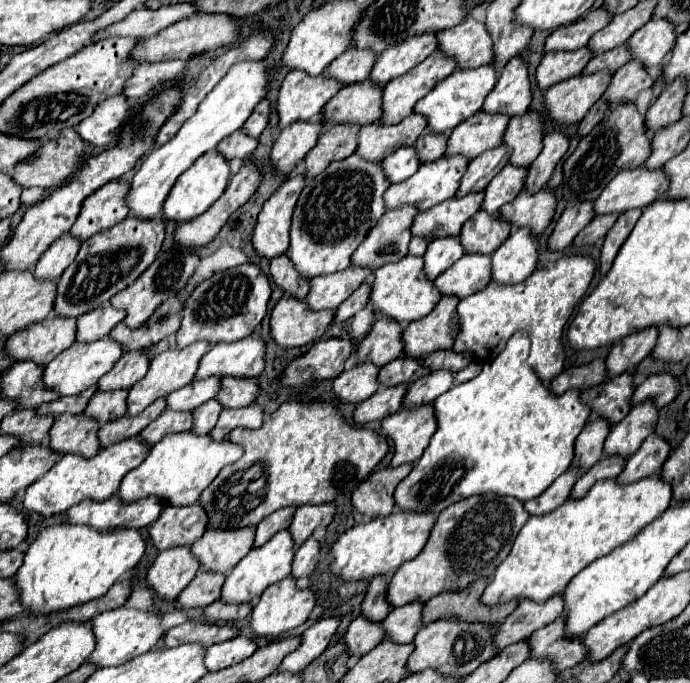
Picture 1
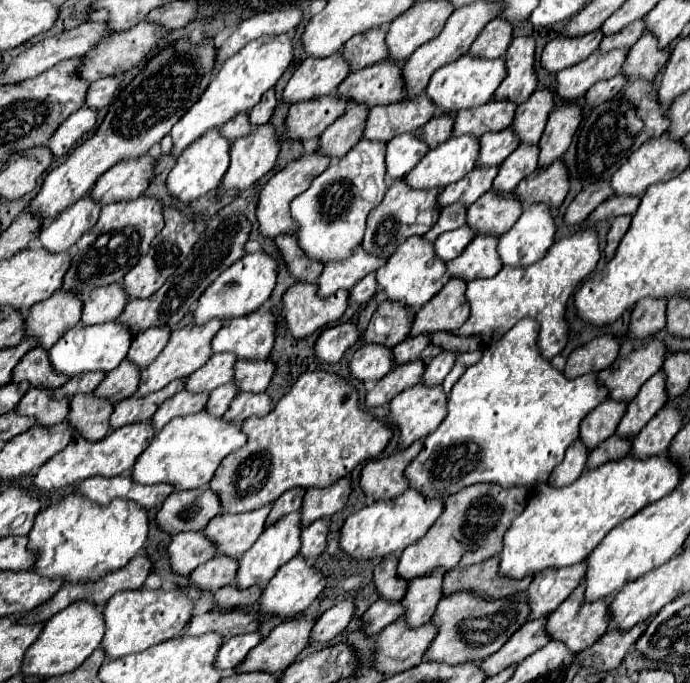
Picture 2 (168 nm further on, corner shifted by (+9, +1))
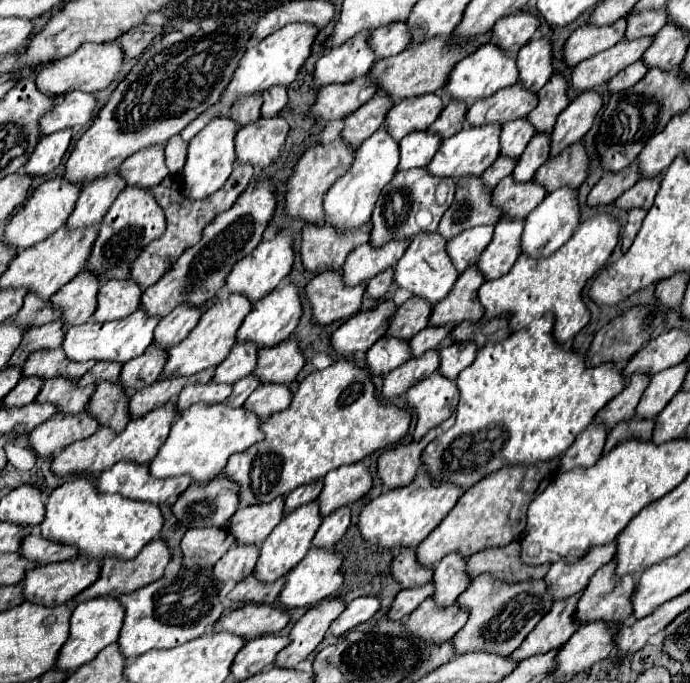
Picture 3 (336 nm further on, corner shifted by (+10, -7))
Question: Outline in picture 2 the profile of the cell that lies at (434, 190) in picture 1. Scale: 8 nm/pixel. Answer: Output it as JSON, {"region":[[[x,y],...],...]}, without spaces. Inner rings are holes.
{"region":[[[470,135],[450,137],[436,149],[428,151],[424,155],[424,159],[418,161],[418,165],[402,181],[412,189],[442,189],[442,187],[462,179],[464,175],[468,175],[474,169],[476,157],[478,157],[478,139],[470,139]]]}

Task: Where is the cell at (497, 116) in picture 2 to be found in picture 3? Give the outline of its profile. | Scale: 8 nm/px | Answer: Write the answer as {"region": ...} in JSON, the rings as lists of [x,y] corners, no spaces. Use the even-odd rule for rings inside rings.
{"region":[[[521,83],[503,87],[487,99],[479,99],[471,105],[467,113],[469,125],[485,123],[507,123],[511,119],[527,117],[529,111],[537,107],[537,95],[531,89],[525,89]]]}

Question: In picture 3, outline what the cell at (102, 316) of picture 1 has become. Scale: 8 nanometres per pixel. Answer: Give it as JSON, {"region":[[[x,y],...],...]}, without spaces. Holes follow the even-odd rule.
{"region":[[[113,279],[99,289],[99,305],[93,315],[95,321],[115,321],[133,313],[141,303],[139,285],[129,279]]]}

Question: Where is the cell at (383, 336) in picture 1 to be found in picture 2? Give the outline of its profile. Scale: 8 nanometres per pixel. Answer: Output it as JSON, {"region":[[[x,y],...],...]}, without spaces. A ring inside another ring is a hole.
{"region":[[[384,301],[372,315],[366,331],[364,331],[364,343],[372,345],[384,345],[384,347],[396,347],[408,337],[412,325],[412,311],[406,311],[400,303]]]}

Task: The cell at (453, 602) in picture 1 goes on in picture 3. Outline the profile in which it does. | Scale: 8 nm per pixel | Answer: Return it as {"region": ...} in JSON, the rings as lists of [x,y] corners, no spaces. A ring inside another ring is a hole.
{"region":[[[513,539],[505,547],[489,547],[469,557],[467,569],[473,577],[489,571],[505,581],[527,581],[543,579],[549,571],[549,563],[531,567],[521,561],[521,539]]]}

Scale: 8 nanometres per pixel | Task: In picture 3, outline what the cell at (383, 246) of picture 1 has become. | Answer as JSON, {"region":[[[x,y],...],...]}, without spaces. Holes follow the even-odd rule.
{"region":[[[425,169],[399,171],[399,173],[385,185],[385,189],[381,191],[381,195],[379,195],[379,199],[377,199],[377,205],[375,205],[375,211],[373,211],[373,217],[371,217],[371,221],[373,221],[371,243],[373,243],[373,245],[383,245],[383,243],[387,243],[387,241],[391,241],[391,239],[411,239],[411,237],[415,237],[415,235],[421,233],[421,231],[435,231],[437,225],[439,225],[439,219],[441,219],[443,213],[449,209],[449,205],[451,205],[451,201],[453,201],[453,191],[455,191],[455,181],[453,181],[453,179],[443,179],[443,181],[447,181],[447,185],[449,185],[451,189],[449,189],[449,199],[447,199],[443,205],[439,205],[439,203],[435,201],[435,189],[437,189],[437,185],[441,183],[441,177],[435,177],[435,175],[431,175],[429,171],[425,171]],[[421,209],[427,209],[427,211],[431,211],[431,215],[433,215],[431,225],[425,227],[425,229],[421,229],[421,227],[417,225],[417,221],[415,221],[415,215],[417,215],[417,211],[421,211]]]}

